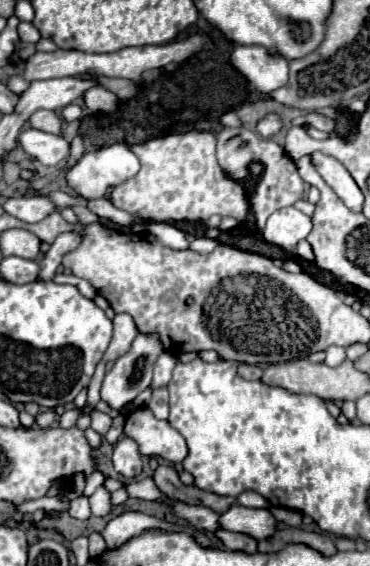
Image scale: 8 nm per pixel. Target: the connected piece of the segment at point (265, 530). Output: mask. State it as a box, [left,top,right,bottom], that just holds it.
[220,506,276,540]

